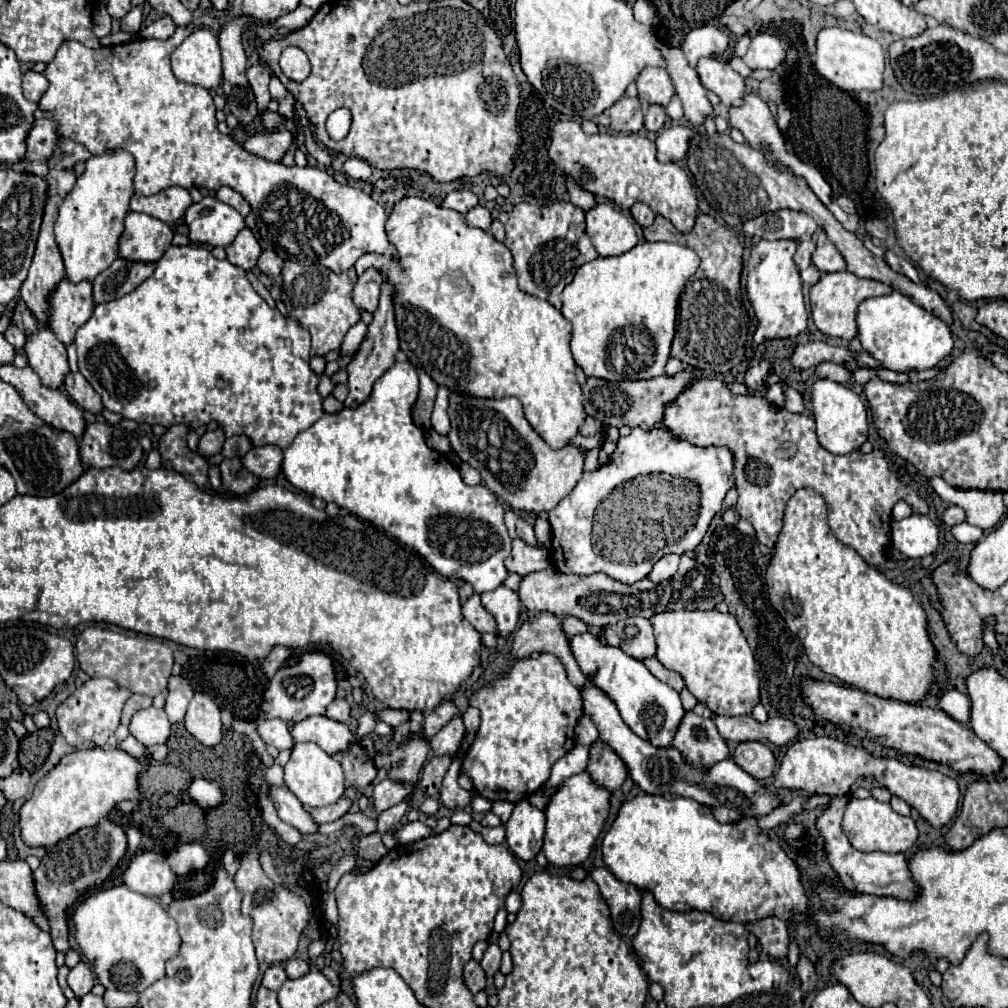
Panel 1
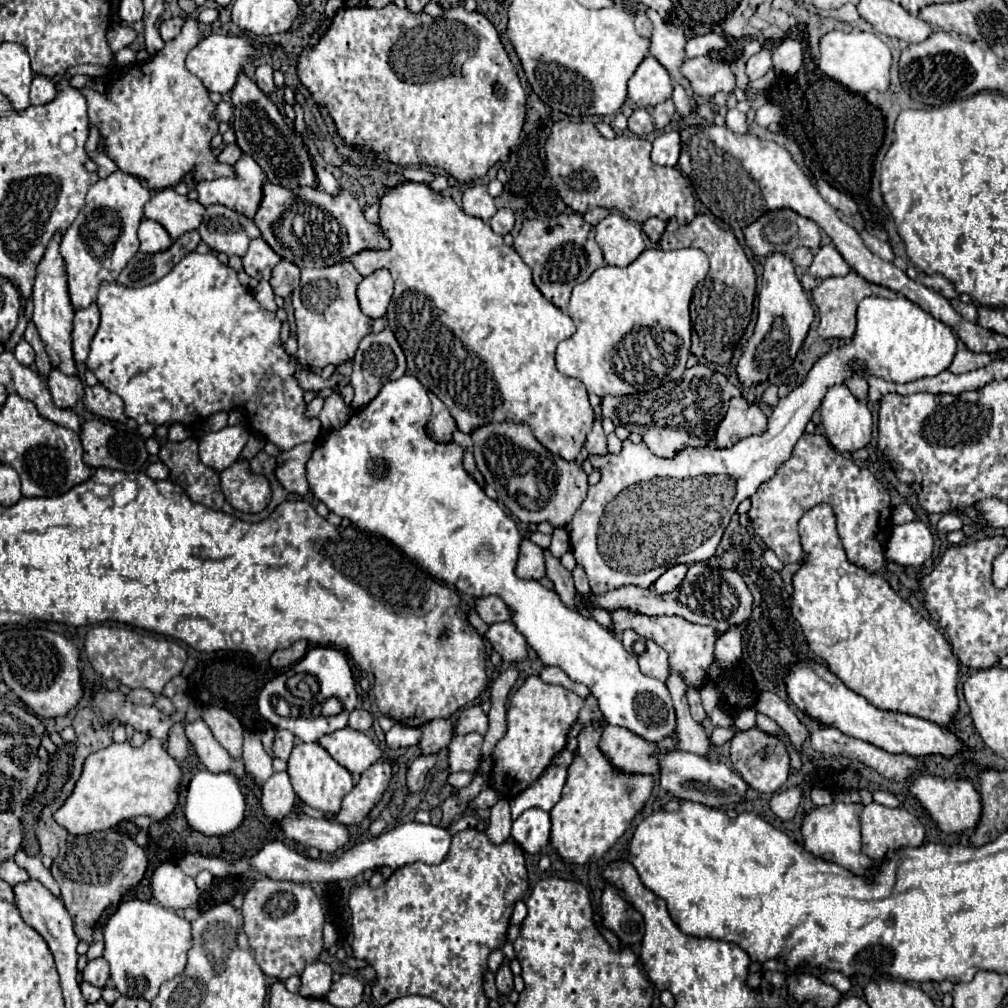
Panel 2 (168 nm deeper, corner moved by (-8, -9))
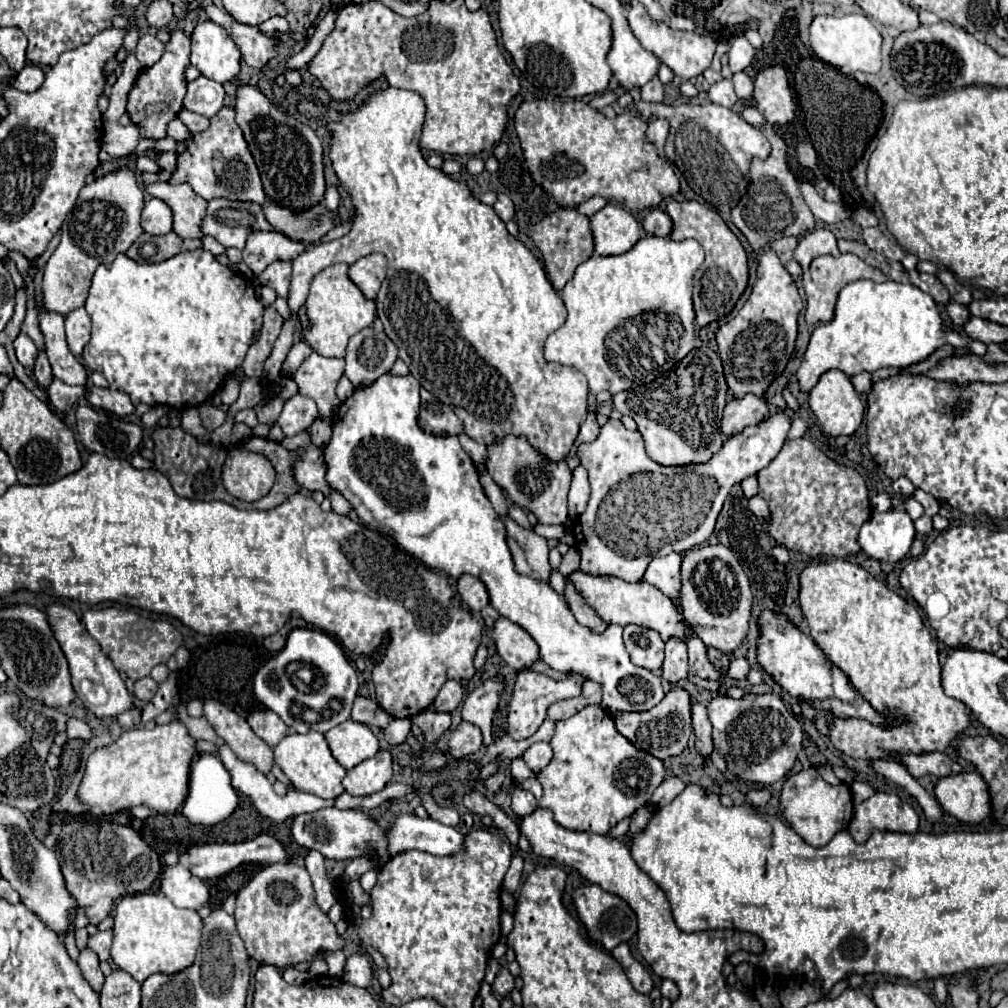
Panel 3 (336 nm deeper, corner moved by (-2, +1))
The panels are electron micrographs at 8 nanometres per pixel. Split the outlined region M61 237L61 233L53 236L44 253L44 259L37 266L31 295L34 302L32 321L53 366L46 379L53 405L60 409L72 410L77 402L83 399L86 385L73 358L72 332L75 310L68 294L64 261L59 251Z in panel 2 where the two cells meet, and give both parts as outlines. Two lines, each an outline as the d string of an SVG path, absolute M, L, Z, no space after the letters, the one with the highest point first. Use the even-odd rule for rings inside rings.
M56 233L53 236L44 253L44 259L37 266L36 279L31 295L32 302L34 302L32 321L42 339L53 368L68 376L77 376L81 373L77 369L72 351L73 315L75 310L68 294L64 261L59 251L61 237L61 233Z
M52 368L46 381L53 405L57 408L72 410L84 397L86 385L80 375L68 376Z

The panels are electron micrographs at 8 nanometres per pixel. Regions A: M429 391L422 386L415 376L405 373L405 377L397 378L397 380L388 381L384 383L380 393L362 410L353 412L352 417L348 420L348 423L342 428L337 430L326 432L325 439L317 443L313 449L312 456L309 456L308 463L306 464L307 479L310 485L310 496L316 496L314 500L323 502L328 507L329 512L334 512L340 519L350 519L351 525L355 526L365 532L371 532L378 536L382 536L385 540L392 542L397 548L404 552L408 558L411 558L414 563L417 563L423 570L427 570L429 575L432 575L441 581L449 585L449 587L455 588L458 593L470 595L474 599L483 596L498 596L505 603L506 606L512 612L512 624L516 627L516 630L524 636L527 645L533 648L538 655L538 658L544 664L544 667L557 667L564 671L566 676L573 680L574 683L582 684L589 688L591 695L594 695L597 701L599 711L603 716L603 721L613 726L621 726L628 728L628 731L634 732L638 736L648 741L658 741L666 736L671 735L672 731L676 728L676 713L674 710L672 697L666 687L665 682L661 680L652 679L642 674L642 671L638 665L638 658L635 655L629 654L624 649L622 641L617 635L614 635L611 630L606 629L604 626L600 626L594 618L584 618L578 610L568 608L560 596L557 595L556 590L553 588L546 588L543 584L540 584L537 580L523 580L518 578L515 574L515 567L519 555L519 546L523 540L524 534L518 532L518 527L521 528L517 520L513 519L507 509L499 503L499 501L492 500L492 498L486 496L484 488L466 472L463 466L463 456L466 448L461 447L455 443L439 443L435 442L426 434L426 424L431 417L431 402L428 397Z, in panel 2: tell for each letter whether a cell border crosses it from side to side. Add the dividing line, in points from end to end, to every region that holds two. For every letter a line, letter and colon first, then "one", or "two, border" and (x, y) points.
A: one

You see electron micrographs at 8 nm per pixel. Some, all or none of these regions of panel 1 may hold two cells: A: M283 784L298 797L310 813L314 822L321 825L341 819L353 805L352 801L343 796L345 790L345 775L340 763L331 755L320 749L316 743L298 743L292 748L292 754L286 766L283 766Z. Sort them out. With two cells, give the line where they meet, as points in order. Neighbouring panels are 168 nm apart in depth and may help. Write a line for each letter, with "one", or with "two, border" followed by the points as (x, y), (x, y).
A: two, border (343, 796), (325, 806), (305, 806)

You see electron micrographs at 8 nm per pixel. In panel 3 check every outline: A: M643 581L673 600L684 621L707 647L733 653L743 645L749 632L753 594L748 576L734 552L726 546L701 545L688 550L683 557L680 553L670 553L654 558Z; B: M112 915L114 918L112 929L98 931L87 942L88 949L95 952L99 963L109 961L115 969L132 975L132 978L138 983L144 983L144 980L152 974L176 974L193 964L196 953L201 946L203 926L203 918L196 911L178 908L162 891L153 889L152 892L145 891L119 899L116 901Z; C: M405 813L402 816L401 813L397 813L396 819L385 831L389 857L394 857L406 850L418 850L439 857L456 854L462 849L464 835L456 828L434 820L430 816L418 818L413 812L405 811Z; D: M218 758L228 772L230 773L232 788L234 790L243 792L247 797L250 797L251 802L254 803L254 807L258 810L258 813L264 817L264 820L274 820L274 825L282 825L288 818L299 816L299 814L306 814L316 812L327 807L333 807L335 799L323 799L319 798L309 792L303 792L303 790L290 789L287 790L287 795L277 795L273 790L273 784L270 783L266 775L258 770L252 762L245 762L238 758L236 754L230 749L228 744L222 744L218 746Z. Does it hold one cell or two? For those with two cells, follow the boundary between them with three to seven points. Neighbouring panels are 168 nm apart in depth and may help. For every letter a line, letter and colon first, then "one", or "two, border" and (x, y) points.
A: two, border (683, 557), (679, 571), (680, 588), (674, 602)
B: two, border (111, 929), (111, 945), (110, 961)
C: one
D: one

